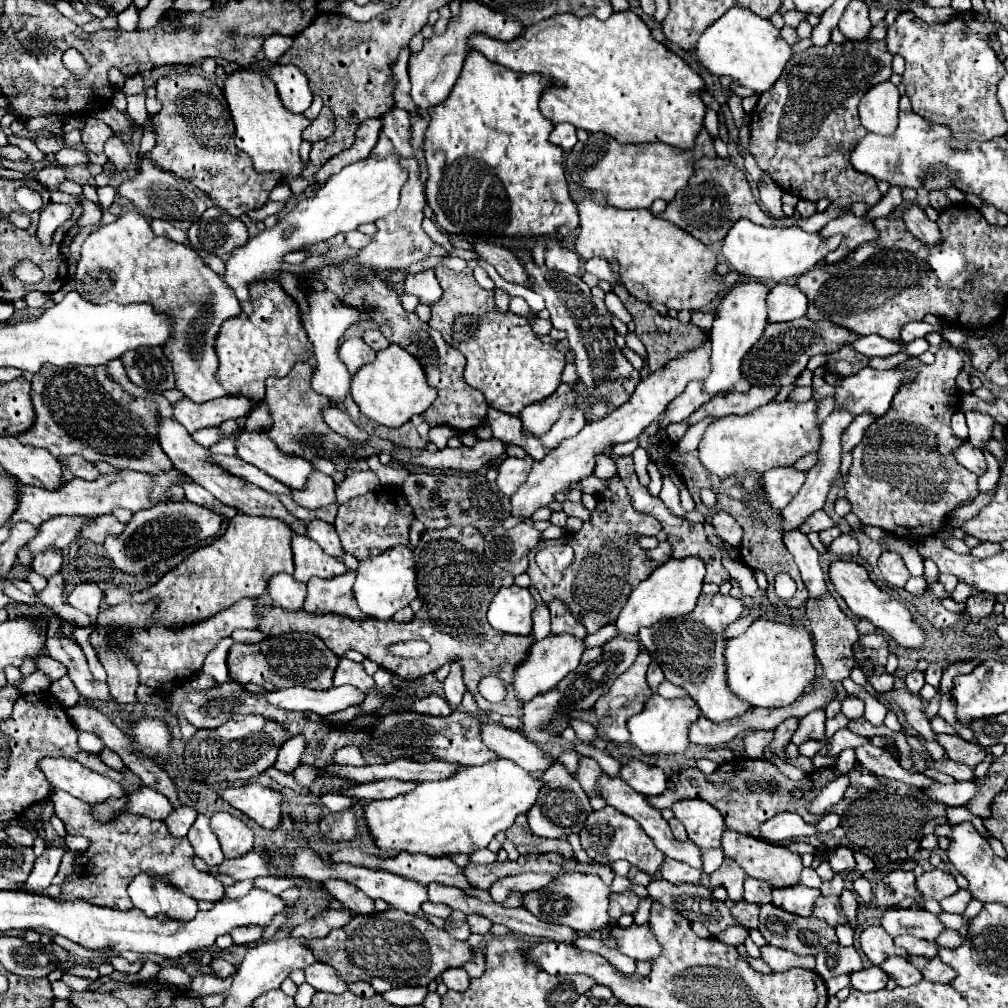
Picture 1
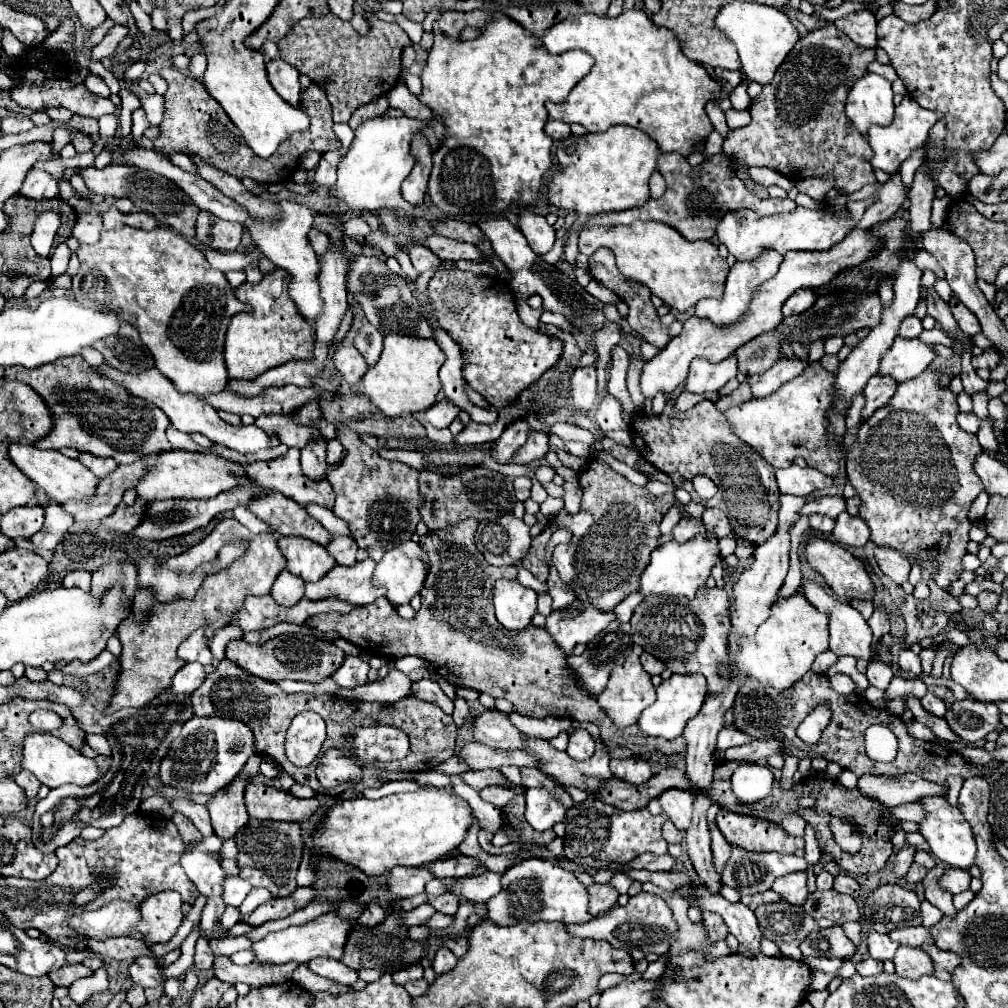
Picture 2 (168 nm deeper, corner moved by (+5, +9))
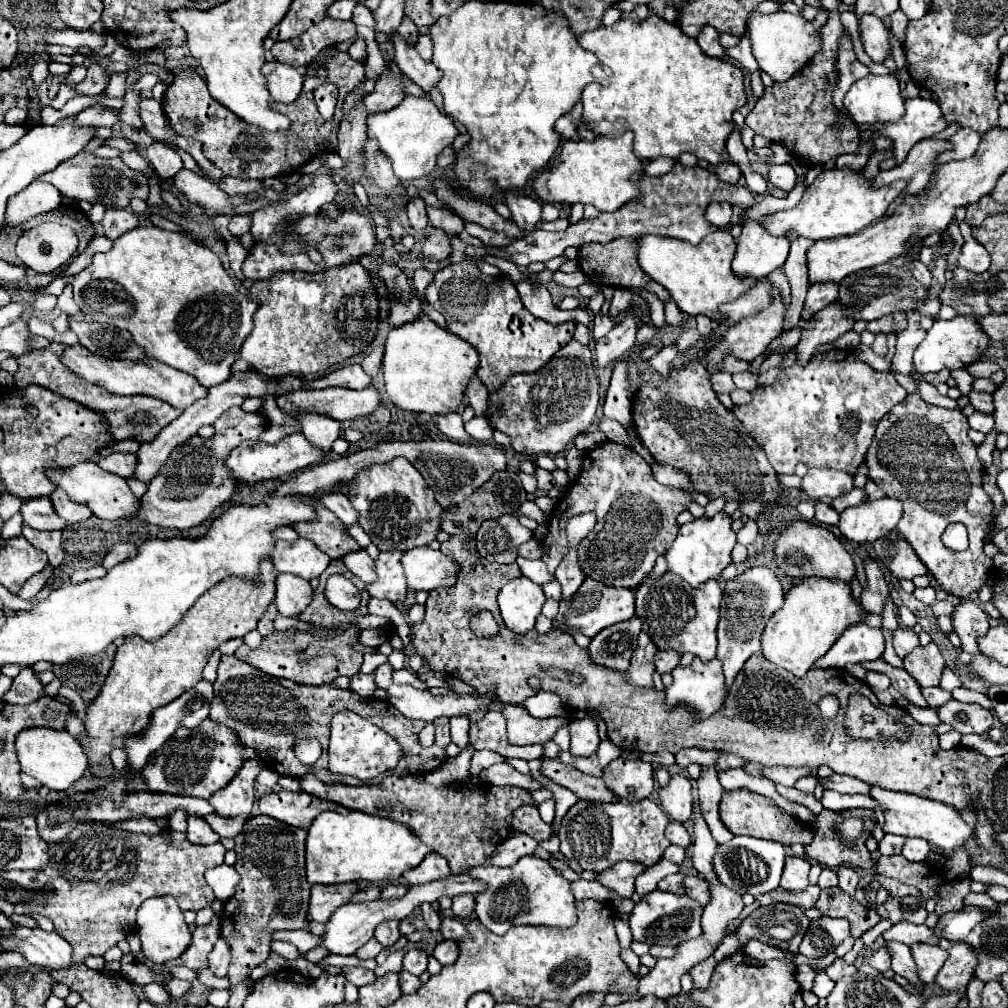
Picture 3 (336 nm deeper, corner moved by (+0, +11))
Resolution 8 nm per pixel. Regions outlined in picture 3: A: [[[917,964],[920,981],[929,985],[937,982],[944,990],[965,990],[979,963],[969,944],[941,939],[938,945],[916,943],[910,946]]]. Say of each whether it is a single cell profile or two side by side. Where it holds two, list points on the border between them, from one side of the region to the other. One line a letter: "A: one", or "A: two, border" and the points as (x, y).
A: two, border (937, 946), (940, 946), (947, 953), (947, 957), (936, 974), (936, 981)

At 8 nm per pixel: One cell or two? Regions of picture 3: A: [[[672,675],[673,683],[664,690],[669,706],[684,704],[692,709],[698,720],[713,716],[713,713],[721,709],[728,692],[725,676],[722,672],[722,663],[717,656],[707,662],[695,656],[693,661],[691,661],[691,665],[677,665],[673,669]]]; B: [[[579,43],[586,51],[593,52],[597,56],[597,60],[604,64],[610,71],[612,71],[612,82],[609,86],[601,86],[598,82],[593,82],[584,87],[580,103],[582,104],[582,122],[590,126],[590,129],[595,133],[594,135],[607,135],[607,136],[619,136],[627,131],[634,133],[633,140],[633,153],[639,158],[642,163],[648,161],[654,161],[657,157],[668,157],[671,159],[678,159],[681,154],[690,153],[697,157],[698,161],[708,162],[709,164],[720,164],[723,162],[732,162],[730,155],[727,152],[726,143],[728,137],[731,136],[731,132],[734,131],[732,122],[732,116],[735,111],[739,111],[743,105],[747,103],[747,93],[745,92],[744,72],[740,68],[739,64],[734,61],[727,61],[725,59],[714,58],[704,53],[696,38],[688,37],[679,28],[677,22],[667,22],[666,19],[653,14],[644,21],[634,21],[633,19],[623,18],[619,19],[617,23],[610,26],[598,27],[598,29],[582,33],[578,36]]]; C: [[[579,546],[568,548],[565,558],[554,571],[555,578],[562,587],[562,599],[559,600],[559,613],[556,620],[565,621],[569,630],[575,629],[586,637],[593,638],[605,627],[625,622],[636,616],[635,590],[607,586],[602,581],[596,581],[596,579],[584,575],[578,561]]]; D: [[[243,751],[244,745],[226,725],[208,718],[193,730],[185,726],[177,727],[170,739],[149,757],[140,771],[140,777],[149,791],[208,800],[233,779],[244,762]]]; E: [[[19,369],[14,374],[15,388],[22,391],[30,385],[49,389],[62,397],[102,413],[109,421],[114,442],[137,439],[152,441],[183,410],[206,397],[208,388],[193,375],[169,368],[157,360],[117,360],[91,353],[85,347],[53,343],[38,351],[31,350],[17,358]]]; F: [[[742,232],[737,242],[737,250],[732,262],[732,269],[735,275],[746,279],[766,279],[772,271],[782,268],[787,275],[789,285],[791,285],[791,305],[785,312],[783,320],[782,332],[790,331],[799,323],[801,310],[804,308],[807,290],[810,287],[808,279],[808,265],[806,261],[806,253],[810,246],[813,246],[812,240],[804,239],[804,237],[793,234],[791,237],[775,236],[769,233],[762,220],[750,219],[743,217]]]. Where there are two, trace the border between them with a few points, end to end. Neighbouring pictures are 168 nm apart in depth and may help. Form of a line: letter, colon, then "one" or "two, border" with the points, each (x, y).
A: one
B: one
C: two, border (586, 576), (576, 591), (569, 597), (562, 599)
D: one
E: two, border (63, 345), (60, 361), (81, 379), (119, 395), (155, 396), (182, 410)
F: two, border (791, 237), (788, 253), (782, 267)

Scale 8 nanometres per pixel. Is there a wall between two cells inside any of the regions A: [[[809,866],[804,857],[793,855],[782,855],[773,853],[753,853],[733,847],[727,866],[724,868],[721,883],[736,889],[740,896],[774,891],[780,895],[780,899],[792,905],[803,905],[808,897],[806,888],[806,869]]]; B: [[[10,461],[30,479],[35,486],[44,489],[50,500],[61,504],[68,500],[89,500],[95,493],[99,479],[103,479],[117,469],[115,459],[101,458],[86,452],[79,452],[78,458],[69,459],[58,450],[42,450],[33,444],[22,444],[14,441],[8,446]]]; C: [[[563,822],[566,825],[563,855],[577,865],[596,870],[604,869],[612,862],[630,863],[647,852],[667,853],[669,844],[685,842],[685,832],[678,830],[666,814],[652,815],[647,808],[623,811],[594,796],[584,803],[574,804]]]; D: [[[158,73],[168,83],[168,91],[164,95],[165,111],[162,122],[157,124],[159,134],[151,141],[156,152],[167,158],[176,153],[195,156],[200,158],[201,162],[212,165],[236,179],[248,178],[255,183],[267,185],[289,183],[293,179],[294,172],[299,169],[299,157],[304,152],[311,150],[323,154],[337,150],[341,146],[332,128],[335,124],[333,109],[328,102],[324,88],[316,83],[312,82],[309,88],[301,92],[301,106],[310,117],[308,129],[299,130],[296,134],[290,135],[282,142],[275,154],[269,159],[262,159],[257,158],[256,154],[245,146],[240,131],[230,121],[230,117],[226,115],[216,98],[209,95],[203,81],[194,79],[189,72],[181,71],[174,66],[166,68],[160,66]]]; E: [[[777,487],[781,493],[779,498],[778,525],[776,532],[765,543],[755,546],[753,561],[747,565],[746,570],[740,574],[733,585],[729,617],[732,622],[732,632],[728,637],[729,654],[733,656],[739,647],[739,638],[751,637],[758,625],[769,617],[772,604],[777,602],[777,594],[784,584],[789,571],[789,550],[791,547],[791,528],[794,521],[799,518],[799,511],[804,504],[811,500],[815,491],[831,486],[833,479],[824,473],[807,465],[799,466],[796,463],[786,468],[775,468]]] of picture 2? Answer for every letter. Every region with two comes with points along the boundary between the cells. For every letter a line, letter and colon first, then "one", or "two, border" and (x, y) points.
A: two, border (805, 872), (799, 871), (783, 874), (771, 885), (771, 889)
B: two, border (78, 458), (82, 464), (99, 478)
C: two, border (668, 818), (661, 826), (663, 839), (668, 844)
D: one
E: two, border (782, 495), (805, 494), (811, 496)

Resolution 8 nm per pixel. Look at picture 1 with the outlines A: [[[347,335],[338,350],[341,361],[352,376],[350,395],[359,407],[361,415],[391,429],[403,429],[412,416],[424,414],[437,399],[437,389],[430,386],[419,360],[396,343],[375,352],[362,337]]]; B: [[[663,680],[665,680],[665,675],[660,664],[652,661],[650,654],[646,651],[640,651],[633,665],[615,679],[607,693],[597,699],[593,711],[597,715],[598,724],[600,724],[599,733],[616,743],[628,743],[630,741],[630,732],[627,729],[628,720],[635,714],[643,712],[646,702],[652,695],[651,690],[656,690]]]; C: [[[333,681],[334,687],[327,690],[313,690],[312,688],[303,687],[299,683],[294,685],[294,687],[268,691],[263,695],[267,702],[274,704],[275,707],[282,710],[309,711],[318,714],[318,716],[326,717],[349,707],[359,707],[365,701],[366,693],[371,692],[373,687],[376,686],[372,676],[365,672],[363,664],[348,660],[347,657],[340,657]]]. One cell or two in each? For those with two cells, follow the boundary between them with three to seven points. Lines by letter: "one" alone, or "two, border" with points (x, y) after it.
A: two, border (376, 352), (374, 359), (370, 363), (363, 365), (353, 376)
B: two, border (651, 660), (645, 672), (645, 679), (652, 689)
C: two, border (334, 687), (348, 683), (365, 693)

